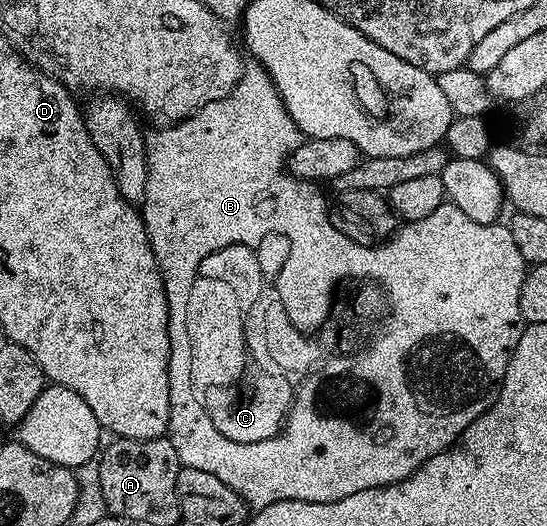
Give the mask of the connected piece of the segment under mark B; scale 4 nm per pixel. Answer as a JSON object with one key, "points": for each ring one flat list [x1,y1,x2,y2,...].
{"points":[[251,64,244,69,243,77,239,79,239,83,232,88,229,93,226,94,221,100,217,100,216,102,210,102,209,104,205,104,196,112,196,114,192,114,190,118,186,118,183,122,177,122,173,126,165,126,162,128,155,128,146,135,147,140,147,167,149,168,149,180,145,184,145,196,143,197,143,201,141,203,141,213,143,215,143,222,147,226,147,235,149,236,149,240,151,241,151,247,153,248,153,252,155,253,155,259,157,260,157,264,159,265,159,271,161,272,161,276,163,277,163,287,165,288,165,292,168,296,171,297,171,303,167,306,173,306,173,336,169,336,169,348,175,348,175,344,179,342,179,350,185,350,187,352,187,336,177,336,179,332,177,332,177,316,179,314,183,314,183,310,179,312,177,310,177,276,179,276,179,280,183,278,181,274,185,274,185,280,187,278,191,278,191,274,194,274,195,263,198,258,202,258,205,252,215,252,220,250,221,248,225,248,226,246,250,246,255,248,258,242,261,240,263,236,268,235,269,233,280,233,289,238,289,260,286,261,284,267,281,268,278,277,274,279,273,285,276,286,279,291,277,291,277,297,281,304,284,305,285,312,288,313,288,316,294,318,295,322,299,323,299,326,311,327,315,326,316,322,319,322,321,318,326,314,327,304,329,301,336,297,337,292,335,289,338,288,339,282,343,282,346,278,365,278,361,280,370,280,372,283,378,284,381,287,382,293,385,295,386,301,389,303,389,308,391,304,391,314,395,318,391,318,387,323,385,321,382,323,381,329,378,331,376,336,376,344,373,350,371,350,368,354,363,354,363,357,359,358,348,358,347,362,353,362,353,372,357,372,357,374,365,374,365,376,369,376,369,364,375,364,375,372,381,372,381,378,383,378,383,382,385,382,385,378,401,378,403,380,403,398,401,398,401,390,393,390,393,394,391,396,397,396,397,398,391,398,391,400,397,400,397,402,393,402,393,406,387,406,387,414,383,414,383,420,379,418,377,420,377,424,375,424,375,428,377,428,377,432,379,434,373,434,373,436,377,436,377,440,369,440,369,436,371,434,365,434,365,432,369,432,369,430,357,430,357,434,351,434,351,436,367,436,367,440,357,440,357,444,355,444,355,448,353,448,353,452,355,454,343,454,343,452,347,452,345,450,345,446,343,446,343,436,349,436,349,434,341,434,341,432,347,432,347,422,341,422,341,420,321,420,319,422,319,426,317,428,313,428,313,426,303,426,303,440,295,440,297,436,287,436,287,434,282,434,283,438,275,438,272,441,268,441,267,439,264,441,263,445,254,445,253,443,249,443,248,445,240,445,239,443,234,443,233,440,226,439,225,436,221,434,216,429,212,429,211,427,211,419,206,414,206,410,203,407,203,403,201,401,200,395,190,390,188,387,188,383,181,384,181,378,179,378,179,354,175,354,175,350,169,350,169,424,167,425,167,434,171,439,171,443,173,444,173,448,177,448,177,456,179,457,180,463,183,466,192,466,193,468,201,468,201,472,213,472,213,476,217,476,217,480,225,480,225,484,229,484,229,488,233,488,233,492,237,492,243,497,243,501,247,503,248,507,258,508,260,506,268,506,269,504,277,504,281,500,305,500,306,502,332,502,333,500,345,500,345,496,353,496,353,492,361,492,362,490,368,490,369,488,381,488,382,486,388,486,389,484,393,484,394,482,400,482,401,480,405,480,410,476,413,472,417,472,422,466,427,463,429,459,433,456,437,456,442,452,442,450,448,450,449,447,453,445,453,443,460,438,461,435,465,432,465,428,469,428,469,424,473,424,473,420,477,420,477,416,481,416,489,407,494,404,497,400,497,396,501,392,501,384,503,383,503,377,505,376,505,372,509,368,509,360,513,356,513,348,517,348,517,340,521,340,521,336,523,335,525,329,525,323,523,317,521,316,521,284,525,280,525,276,527,275,527,271,529,269,526,260,521,256,521,252,517,248,516,242,513,240,513,236,511,235,511,227,510,225,500,224,498,221,489,223,488,226,485,224,479,224,478,222,471,220,469,216,465,216,464,212,461,212,461,208,454,206,452,204,444,204,437,208,437,212,431,213,430,216,425,216,425,220,417,220,416,222,408,222,406,225,402,227,398,232,390,235,386,240,380,241,383,242,380,246,354,246,353,243,350,242,349,239,346,238,345,235,342,234,341,231,338,230,337,227,331,223,331,218,327,215,327,202,323,199,323,194,318,185,314,182,306,182,305,180,301,180,300,178,294,178,291,173,289,173,285,167,287,164,287,158,292,152,299,147,301,141,301,133,297,124,294,123,294,120,290,118,289,112,286,110,285,104,282,102,282,96,278,94,278,89,275,87,275,82,272,80,270,75,267,73,263,67,258,64]]}

